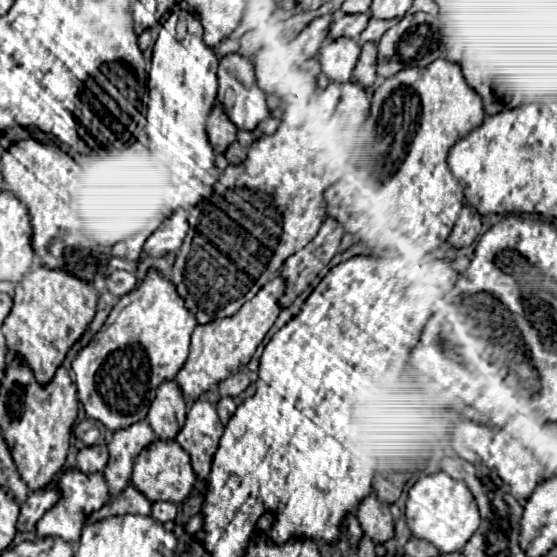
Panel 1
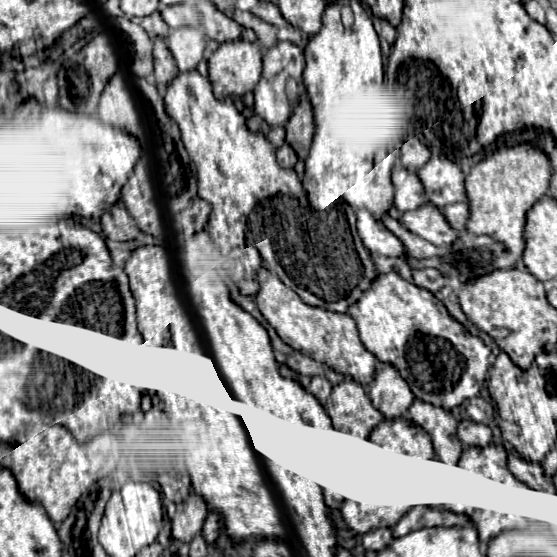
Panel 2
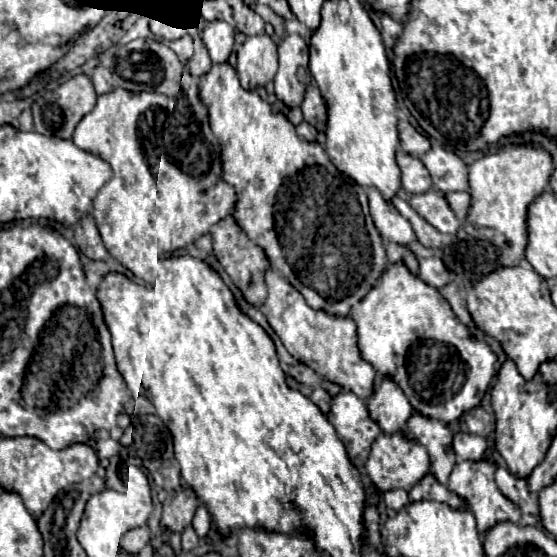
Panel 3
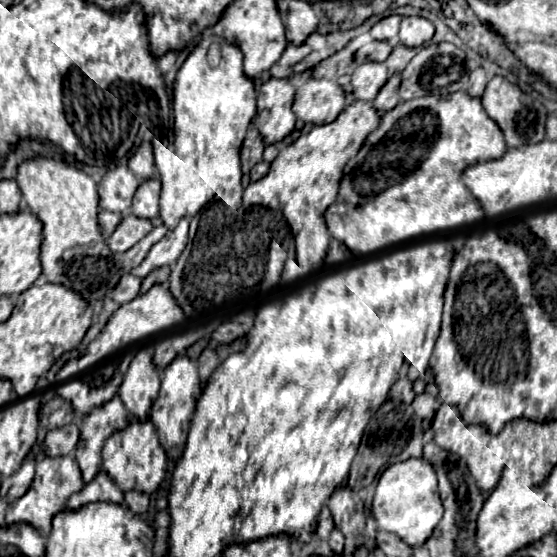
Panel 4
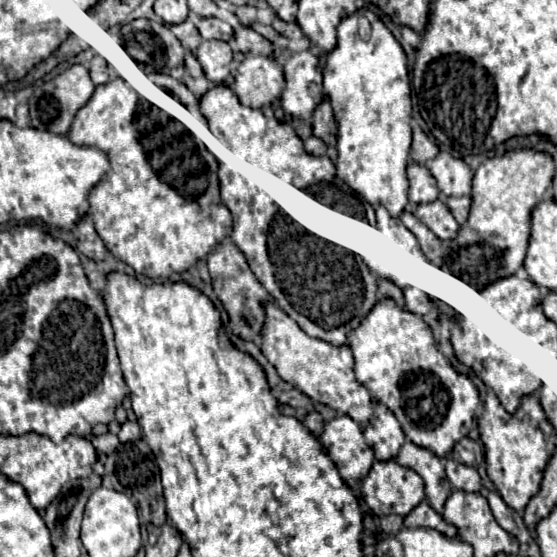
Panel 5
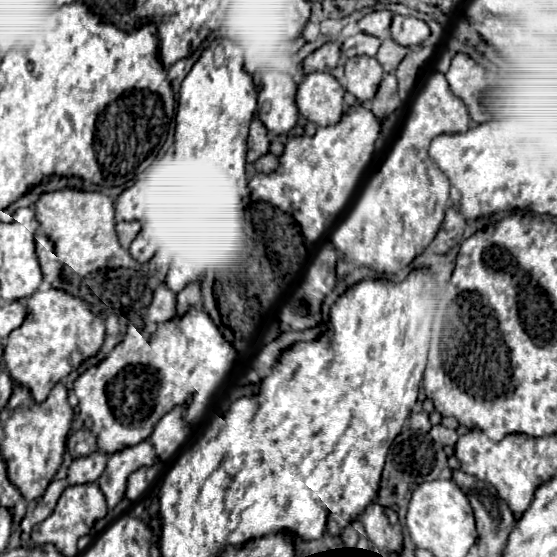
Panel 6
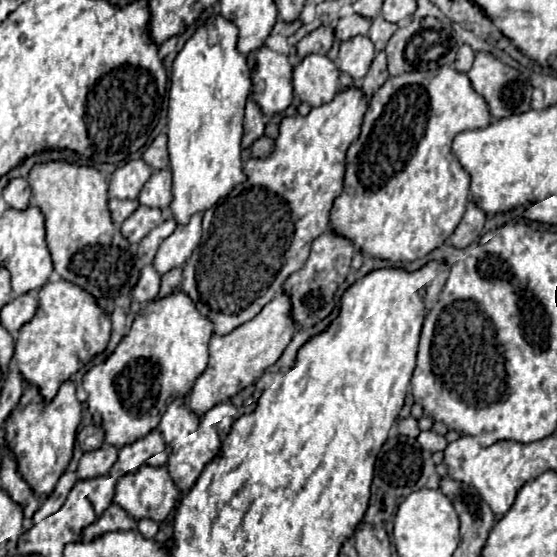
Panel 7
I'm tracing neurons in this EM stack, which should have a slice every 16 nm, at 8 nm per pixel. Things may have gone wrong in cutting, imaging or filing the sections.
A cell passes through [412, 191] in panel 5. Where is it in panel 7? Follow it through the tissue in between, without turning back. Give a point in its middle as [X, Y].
[156, 192]

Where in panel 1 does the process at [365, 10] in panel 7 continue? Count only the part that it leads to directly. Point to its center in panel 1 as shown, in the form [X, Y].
[359, 2]

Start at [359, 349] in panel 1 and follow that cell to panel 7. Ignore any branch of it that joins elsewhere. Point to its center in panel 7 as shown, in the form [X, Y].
[292, 480]

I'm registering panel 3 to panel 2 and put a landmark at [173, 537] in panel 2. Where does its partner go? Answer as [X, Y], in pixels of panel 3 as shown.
[165, 522]

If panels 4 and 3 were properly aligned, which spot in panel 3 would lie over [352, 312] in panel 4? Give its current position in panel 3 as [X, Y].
[190, 339]

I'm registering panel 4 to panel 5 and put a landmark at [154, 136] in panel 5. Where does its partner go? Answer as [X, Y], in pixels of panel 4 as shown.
[415, 145]

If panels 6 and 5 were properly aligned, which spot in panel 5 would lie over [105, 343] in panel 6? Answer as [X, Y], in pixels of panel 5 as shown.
[450, 352]

